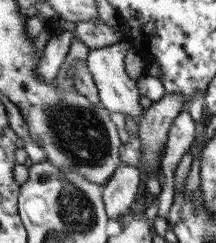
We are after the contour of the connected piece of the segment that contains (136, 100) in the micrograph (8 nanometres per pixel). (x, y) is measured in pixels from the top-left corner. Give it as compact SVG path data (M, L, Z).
M124 41L104 48L90 49L86 62L99 88L101 105L108 108L110 112L122 113L138 122L140 117L144 117L146 110L140 102L141 91L137 87L137 81L128 76L124 66L124 58L128 56L130 48L133 48L133 44Z

